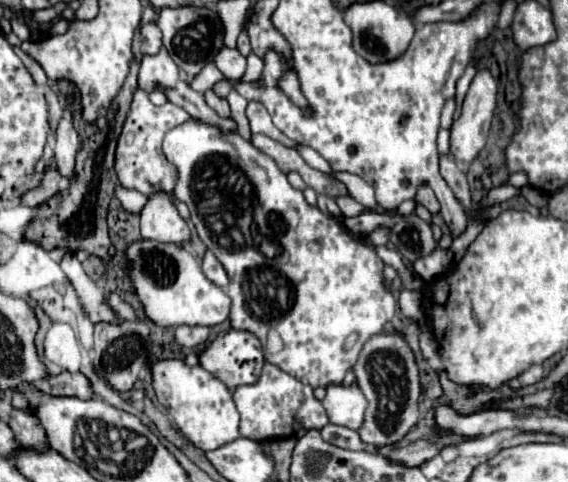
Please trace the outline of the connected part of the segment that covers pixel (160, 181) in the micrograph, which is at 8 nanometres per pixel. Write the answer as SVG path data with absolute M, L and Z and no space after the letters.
M137 88L131 110L123 124L123 132L119 136L117 152L115 152L115 172L119 176L121 186L139 190L145 196L153 196L155 192L171 194L177 184L177 172L175 172L175 166L163 156L161 142L163 142L163 136L171 128L175 128L187 120L191 120L191 116L187 114L185 108L179 108L173 102L155 106L155 104L151 104L147 92L143 88Z

